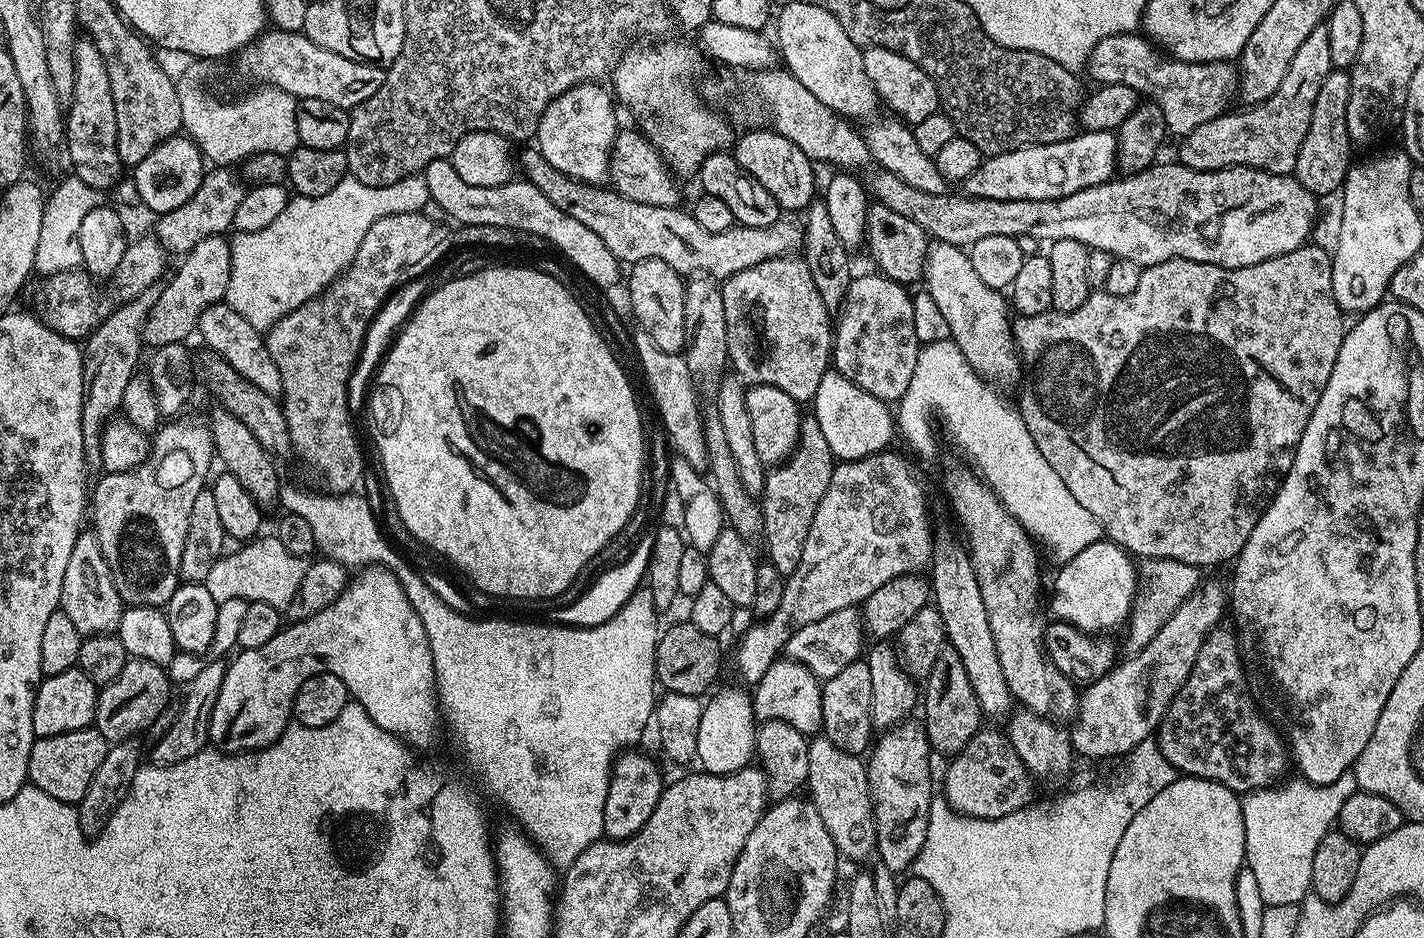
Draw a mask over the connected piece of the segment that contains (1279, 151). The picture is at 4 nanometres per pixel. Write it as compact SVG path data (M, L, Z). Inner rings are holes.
M1321 26L1298 46L1290 70L1282 78L1282 86L1269 100L1245 107L1245 112L1229 110L1210 122L1202 122L1195 130L1190 130L1179 141L1179 163L1194 170L1209 172L1223 168L1261 168L1274 176L1295 173L1298 150L1302 150L1302 138L1310 130L1310 114L1314 114L1314 101L1322 82L1333 72L1330 58L1330 34Z

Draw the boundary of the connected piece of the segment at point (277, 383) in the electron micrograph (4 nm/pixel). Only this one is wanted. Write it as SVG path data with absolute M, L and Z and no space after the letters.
M221 302L202 310L202 318L198 325L198 336L201 336L209 344L213 353L219 354L246 382L258 386L266 394L279 397L283 393L282 374L278 374L278 362L270 358L268 341L262 335L261 329L250 326L242 314L238 314L226 302Z

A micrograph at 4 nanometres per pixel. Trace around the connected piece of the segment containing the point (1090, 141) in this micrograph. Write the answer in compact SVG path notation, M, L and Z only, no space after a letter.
M1081 131L1069 140L1053 144L1028 144L997 156L981 159L978 170L962 181L962 188L970 197L998 200L1053 200L1104 184L1113 179L1116 167L1116 137L1112 132Z

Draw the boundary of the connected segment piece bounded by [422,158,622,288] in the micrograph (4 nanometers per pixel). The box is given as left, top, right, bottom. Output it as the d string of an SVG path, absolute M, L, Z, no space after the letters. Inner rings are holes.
M435 159L427 164L423 173L429 197L441 205L451 221L459 225L500 226L523 232L532 232L560 250L569 262L600 288L614 287L622 278L622 264L607 249L606 244L594 230L587 229L582 222L575 221L570 214L550 202L542 190L523 178L514 178L502 186L470 186L459 177L451 159ZM476 203L482 206L476 206Z

